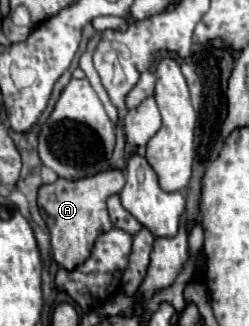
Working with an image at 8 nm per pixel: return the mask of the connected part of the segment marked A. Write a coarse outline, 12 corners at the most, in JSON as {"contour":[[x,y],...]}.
{"contour":[[120,170],[44,184],[52,256],[72,272],[112,228]]}

